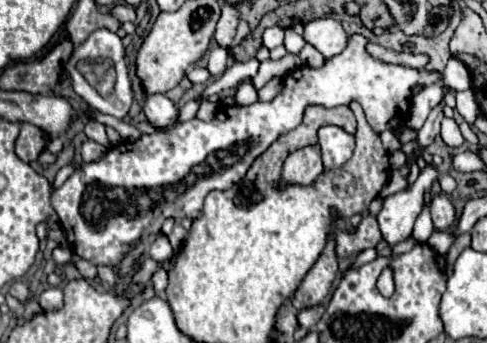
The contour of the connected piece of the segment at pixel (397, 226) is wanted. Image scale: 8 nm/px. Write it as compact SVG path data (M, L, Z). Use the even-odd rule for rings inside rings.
M426 163L410 187L384 199L382 211L378 213L378 223L388 245L394 247L412 235L414 221L424 209L424 195L432 189L434 181L438 181L438 169L434 163Z

